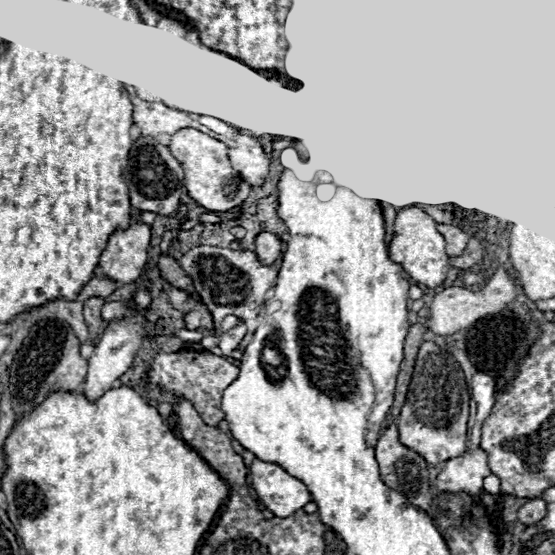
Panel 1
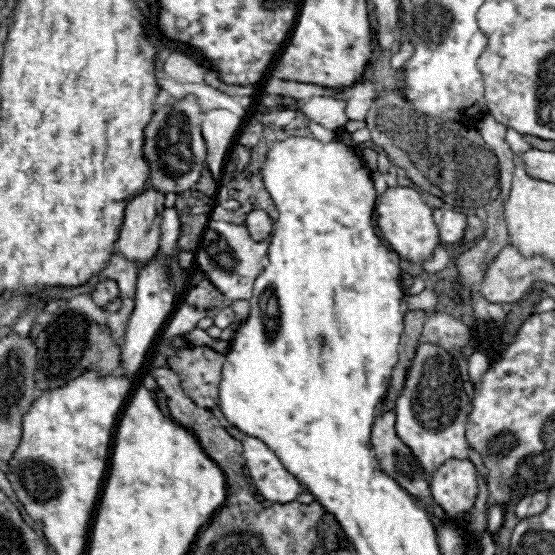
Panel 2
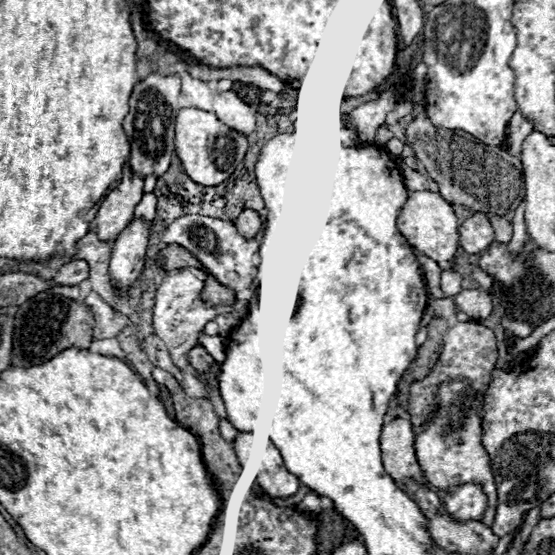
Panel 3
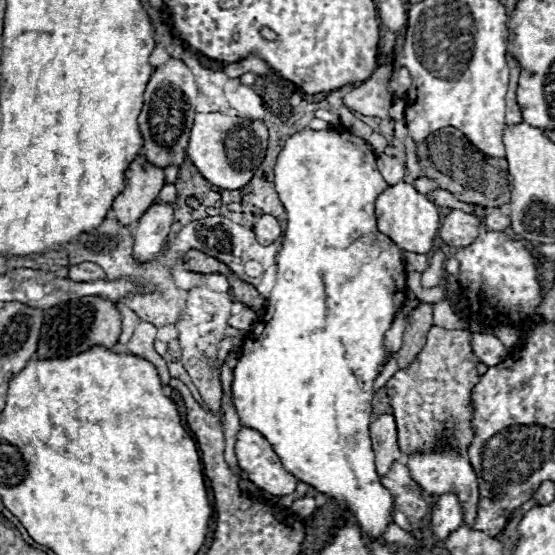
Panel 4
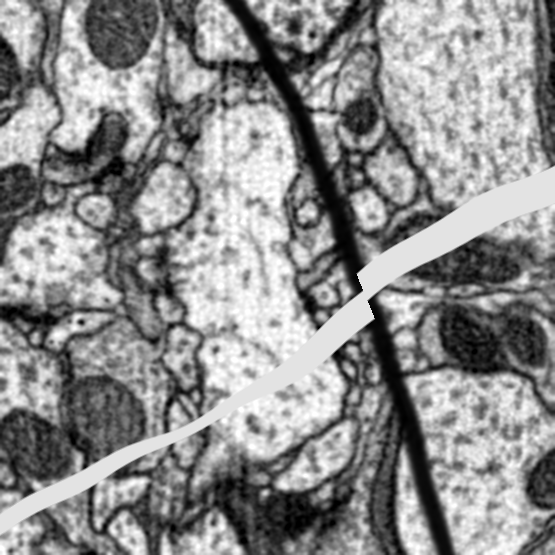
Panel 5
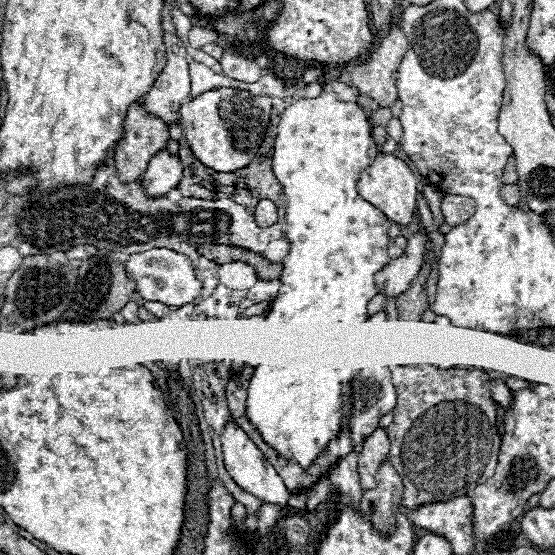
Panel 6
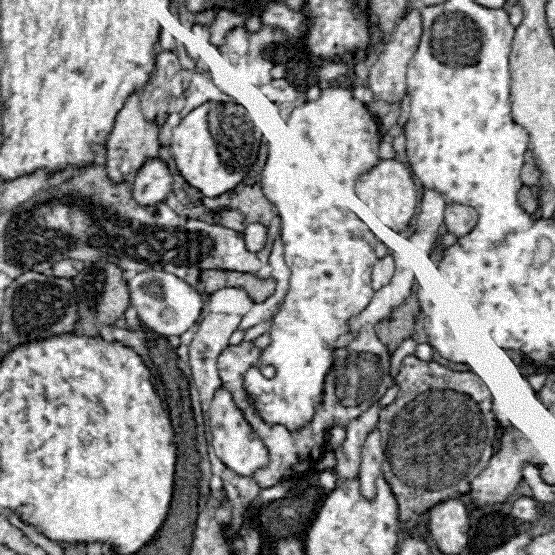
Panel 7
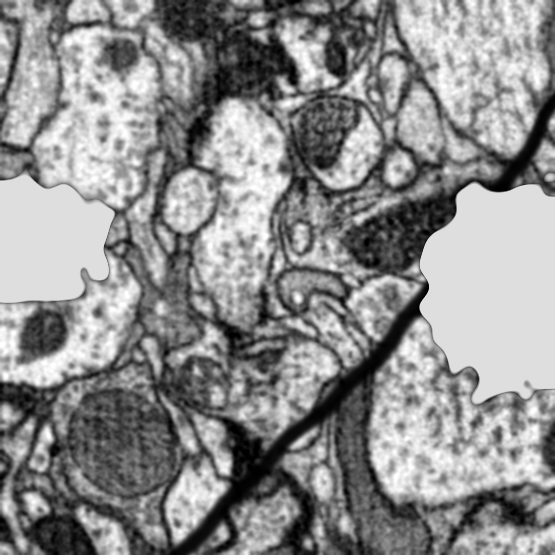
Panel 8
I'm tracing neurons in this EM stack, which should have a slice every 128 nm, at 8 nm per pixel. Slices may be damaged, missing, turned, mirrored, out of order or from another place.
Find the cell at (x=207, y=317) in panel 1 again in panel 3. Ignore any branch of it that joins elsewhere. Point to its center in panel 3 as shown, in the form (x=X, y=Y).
(x=214, y=292)

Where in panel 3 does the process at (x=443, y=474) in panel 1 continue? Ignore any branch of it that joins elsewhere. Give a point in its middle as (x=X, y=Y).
(x=466, y=503)

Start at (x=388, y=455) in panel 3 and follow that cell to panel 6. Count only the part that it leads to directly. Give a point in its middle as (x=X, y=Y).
(x=376, y=449)

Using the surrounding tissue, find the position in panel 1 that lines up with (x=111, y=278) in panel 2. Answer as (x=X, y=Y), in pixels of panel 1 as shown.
(x=95, y=284)

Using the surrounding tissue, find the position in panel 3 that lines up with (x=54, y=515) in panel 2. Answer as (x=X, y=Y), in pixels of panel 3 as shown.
(x=33, y=508)

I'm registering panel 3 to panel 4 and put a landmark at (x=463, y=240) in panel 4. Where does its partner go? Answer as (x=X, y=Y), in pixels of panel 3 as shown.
(x=479, y=244)

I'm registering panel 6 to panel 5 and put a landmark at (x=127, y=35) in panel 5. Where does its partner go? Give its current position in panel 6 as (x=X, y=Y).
(x=438, y=50)

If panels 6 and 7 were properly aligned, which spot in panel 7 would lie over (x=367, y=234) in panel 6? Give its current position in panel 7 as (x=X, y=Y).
(x=362, y=257)

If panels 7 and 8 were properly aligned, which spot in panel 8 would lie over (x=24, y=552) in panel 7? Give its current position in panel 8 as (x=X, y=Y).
(x=515, y=540)

